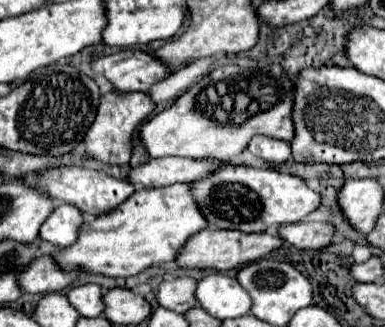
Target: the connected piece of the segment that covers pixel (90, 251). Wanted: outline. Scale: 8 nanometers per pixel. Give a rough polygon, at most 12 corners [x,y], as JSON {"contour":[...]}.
{"contour":[[189,183],[137,189],[55,253],[131,277],[207,229]]}

